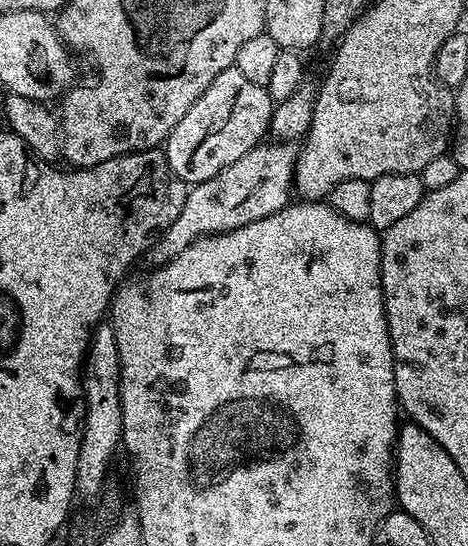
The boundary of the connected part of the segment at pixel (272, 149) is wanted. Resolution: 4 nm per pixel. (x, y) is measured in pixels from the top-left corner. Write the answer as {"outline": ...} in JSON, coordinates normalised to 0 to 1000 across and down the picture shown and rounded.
{"outline":[[[562,260],[538,275],[530,275],[530,282],[521,282],[521,289],[511,289],[506,297],[496,297],[496,304],[479,304],[479,311],[470,311],[470,319],[462,319],[462,326],[444,326],[444,333],[427,333],[425,337],[412,339],[412,342],[400,350],[397,361],[393,363],[393,377],[385,377],[385,392],[376,392],[376,407],[368,407],[368,414],[359,414],[359,421],[342,438],[338,438],[335,447],[327,447],[325,452],[321,452],[316,476],[323,476],[323,485],[344,487],[357,484],[368,473],[376,473],[391,462],[395,454],[410,451],[410,443],[419,443],[427,436],[436,436],[438,432],[466,432],[474,425],[494,425],[513,414],[530,414],[530,407],[547,407],[556,399],[573,399],[573,392],[590,392],[590,385],[609,381],[624,366],[628,306],[637,295],[639,277],[639,266],[628,260]]]}

